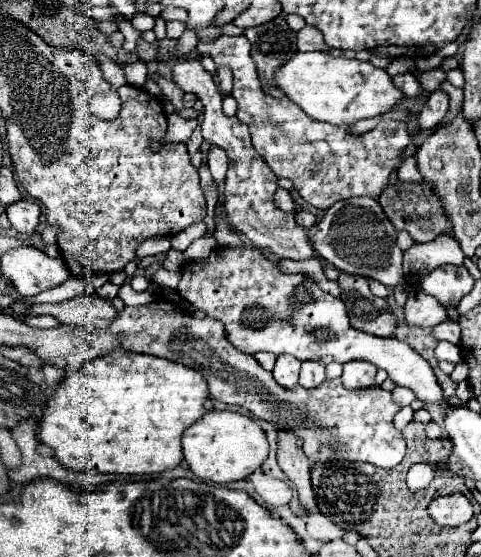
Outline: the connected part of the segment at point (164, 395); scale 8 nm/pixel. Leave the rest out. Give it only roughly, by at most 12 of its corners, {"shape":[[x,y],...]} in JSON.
{"shape":[[111,351],[67,373],[39,443],[73,471],[151,475],[205,415],[191,367]]}

